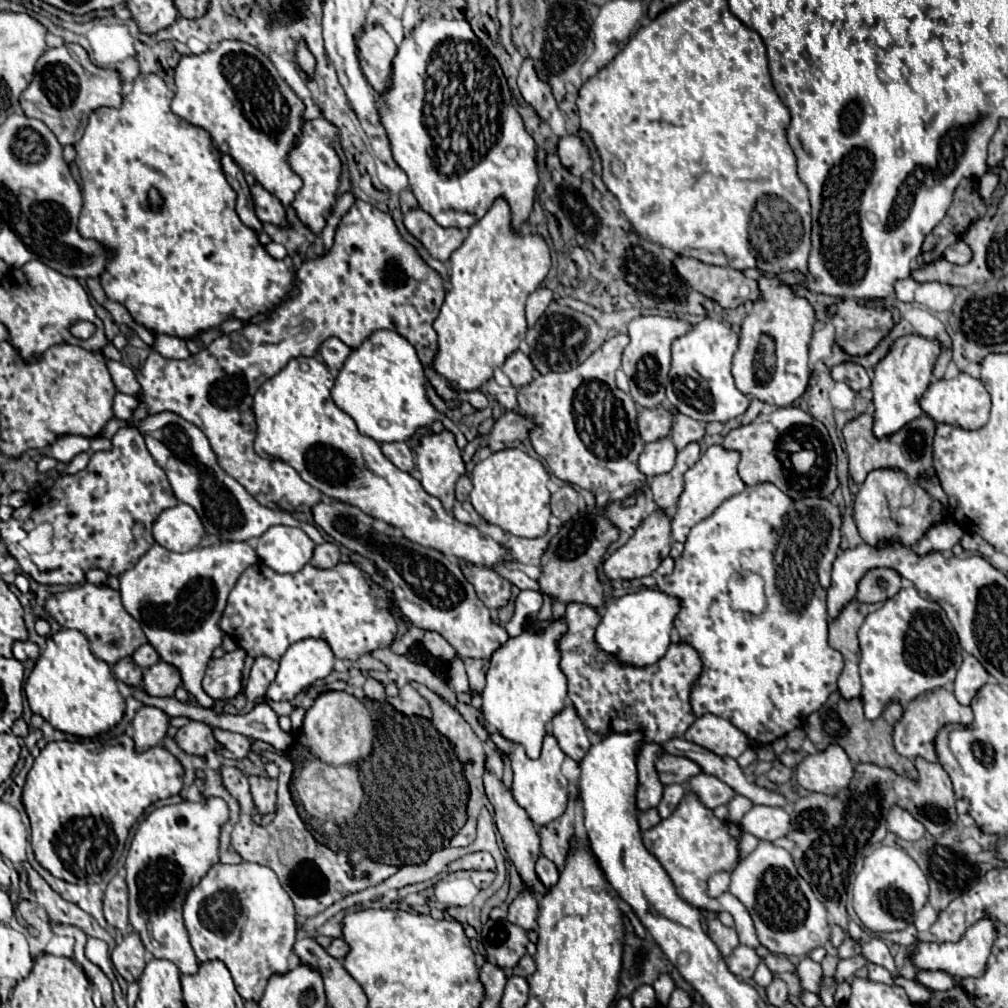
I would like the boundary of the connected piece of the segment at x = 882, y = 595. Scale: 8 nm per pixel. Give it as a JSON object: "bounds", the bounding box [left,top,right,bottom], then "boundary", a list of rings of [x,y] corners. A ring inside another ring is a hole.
{"bounds":[856,568,902,604],"boundary":[[[872,568],[860,580],[856,598],[860,602],[870,602],[870,604],[884,602],[900,590],[900,580],[902,576],[892,568]]]}

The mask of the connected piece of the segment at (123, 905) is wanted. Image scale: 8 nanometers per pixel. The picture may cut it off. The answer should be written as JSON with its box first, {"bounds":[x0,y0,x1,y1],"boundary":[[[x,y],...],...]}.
{"bounds":[104,876,128,930],"boundary":[[[114,876],[106,886],[104,918],[118,930],[124,930],[128,926],[128,888],[122,876]]]}

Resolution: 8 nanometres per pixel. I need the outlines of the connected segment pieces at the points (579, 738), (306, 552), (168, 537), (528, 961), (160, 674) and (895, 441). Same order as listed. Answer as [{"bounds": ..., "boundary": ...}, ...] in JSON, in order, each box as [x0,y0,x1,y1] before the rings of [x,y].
[{"bounds":[552,706,590,762],"boundary":[[[574,706],[562,708],[558,716],[552,720],[552,734],[558,738],[558,744],[566,756],[580,762],[582,754],[590,750],[590,738],[586,732],[586,726]]]},{"bounds":[256,526,316,574],"boundary":[[[272,526],[258,538],[256,554],[272,570],[292,574],[312,560],[314,546],[316,544],[300,528]]]},{"bounds":[152,504,204,552],"boundary":[[[178,504],[174,508],[168,508],[160,514],[152,528],[154,540],[172,550],[172,552],[188,552],[190,548],[196,548],[204,536],[202,520],[190,508],[190,504]]]},{"bounds":[514,954,536,978],"boundary":[[[524,954],[522,960],[514,966],[514,974],[516,974],[516,976],[524,976],[524,978],[528,978],[528,976],[534,974],[534,968],[536,968],[536,964],[534,964],[532,956],[530,956],[530,954]]]},{"bounds":[142,660,182,696],"boundary":[[[158,660],[158,664],[144,670],[144,684],[142,688],[152,696],[174,696],[174,690],[182,682],[178,668]]]},{"bounds":[842,412,936,484],"boundary":[[[864,412],[856,420],[848,422],[842,430],[846,440],[846,454],[850,460],[850,476],[856,484],[862,484],[870,470],[876,468],[900,468],[904,470],[910,480],[930,480],[934,476],[934,464],[932,464],[932,442],[934,442],[934,430],[936,424],[930,420],[930,416],[920,416],[918,420],[912,420],[902,428],[902,432],[896,432],[894,436],[886,436],[886,440],[878,440],[872,432],[874,418],[872,414]]]}]

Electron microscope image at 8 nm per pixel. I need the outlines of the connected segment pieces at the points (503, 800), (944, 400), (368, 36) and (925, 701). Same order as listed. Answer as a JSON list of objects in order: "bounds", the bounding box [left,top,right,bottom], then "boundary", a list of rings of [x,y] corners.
[{"bounds":[484,748,546,894],"boundary":[[[498,748],[492,750],[492,754],[486,756],[486,768],[484,768],[484,790],[486,790],[486,796],[490,800],[490,804],[494,806],[494,820],[496,820],[496,826],[498,826],[498,832],[502,836],[502,842],[506,846],[506,852],[508,852],[508,858],[514,862],[514,866],[518,868],[520,872],[520,878],[522,882],[534,890],[534,892],[540,892],[544,894],[546,888],[540,884],[540,880],[536,878],[536,872],[534,872],[534,864],[540,856],[540,840],[538,840],[538,832],[536,832],[536,826],[530,824],[530,816],[526,816],[526,812],[522,812],[522,808],[518,808],[518,804],[514,804],[514,798],[510,794],[508,788],[504,788],[502,784],[502,770],[504,770],[504,760],[502,760],[502,754]]]},{"bounds":[920,372,990,430],"boundary":[[[960,372],[958,376],[950,378],[950,380],[938,380],[932,382],[922,400],[920,406],[926,414],[930,414],[938,424],[956,424],[968,430],[978,430],[980,426],[984,426],[988,422],[988,414],[990,414],[990,394],[986,392],[984,384],[976,378],[972,378],[966,372]]]},{"bounds":[358,24,396,92],"boundary":[[[374,24],[360,32],[358,36],[360,68],[376,92],[384,92],[384,88],[388,86],[394,56],[396,44],[382,26]]]},{"bounds":[894,688,972,762],"boundary":[[[936,688],[936,690],[924,692],[922,696],[918,696],[918,700],[912,700],[904,708],[902,718],[894,726],[894,746],[896,746],[896,752],[906,756],[906,758],[922,756],[928,762],[936,762],[934,738],[936,738],[938,730],[944,724],[962,724],[962,726],[972,724],[972,710],[970,710],[970,706],[958,704],[956,696],[948,688]]]}]

